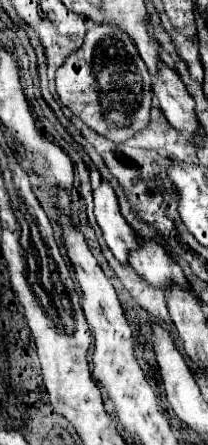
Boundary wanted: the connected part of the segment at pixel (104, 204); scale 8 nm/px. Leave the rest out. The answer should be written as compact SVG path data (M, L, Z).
M102 180L102 184L94 190L94 214L102 230L104 242L108 244L116 260L128 266L128 256L132 250L136 250L138 240L136 234L126 224L126 220L122 218L116 194L106 180Z

